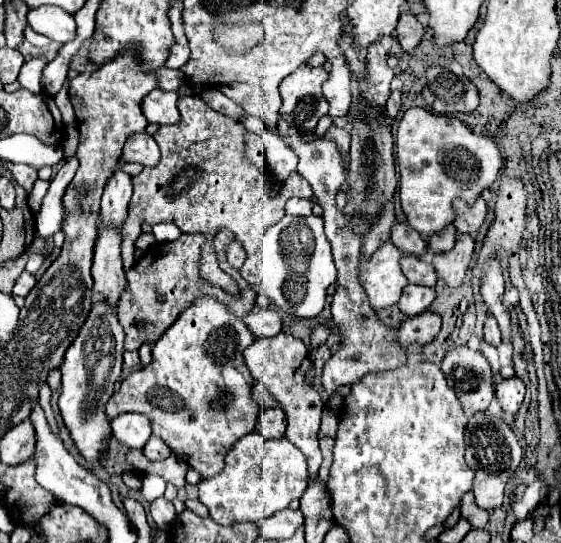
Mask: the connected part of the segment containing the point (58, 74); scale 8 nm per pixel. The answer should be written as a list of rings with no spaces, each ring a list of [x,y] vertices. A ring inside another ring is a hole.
[[[80,41],[64,45],[64,47],[58,51],[56,59],[50,61],[50,63],[44,67],[42,87],[44,87],[44,91],[46,91],[48,95],[56,95],[56,93],[62,89],[62,85],[64,85],[64,81],[66,81],[66,73],[68,73],[68,69],[70,69],[70,61],[72,61],[72,57],[76,55],[78,47],[80,47]]]

